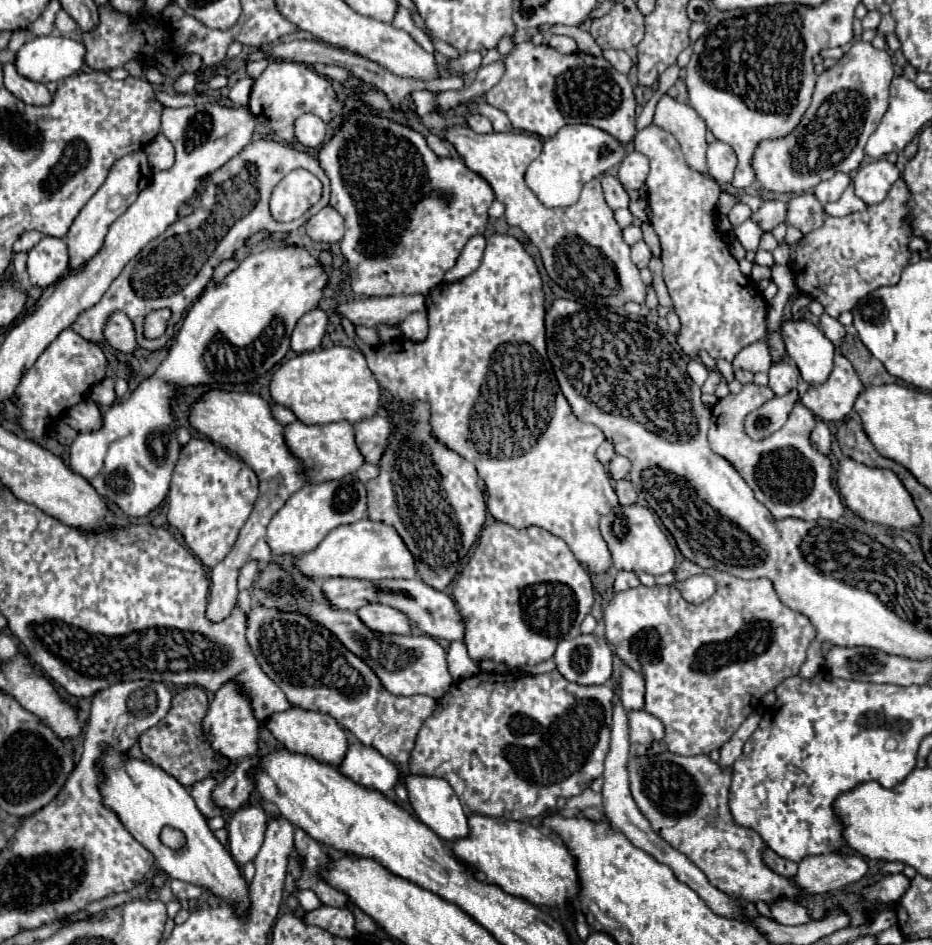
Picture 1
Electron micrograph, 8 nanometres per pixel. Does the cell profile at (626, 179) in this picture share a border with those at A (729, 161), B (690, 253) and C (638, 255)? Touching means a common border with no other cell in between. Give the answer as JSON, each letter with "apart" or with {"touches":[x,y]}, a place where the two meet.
{"A":"apart","B":{"touches":[648,162]},"C":"apart"}

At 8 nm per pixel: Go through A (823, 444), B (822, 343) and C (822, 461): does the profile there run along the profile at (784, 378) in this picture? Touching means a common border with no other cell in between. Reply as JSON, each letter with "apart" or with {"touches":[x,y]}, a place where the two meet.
{"A":"apart","B":{"touches":[794,365]},"C":{"touches":[771,390]}}

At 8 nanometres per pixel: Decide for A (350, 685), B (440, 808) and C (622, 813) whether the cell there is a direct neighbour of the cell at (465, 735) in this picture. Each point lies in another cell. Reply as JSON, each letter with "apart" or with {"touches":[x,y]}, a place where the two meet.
{"A":{"touches":[418,731]},"B":{"touches":[449,786]},"C":{"touches":[610,736]}}

